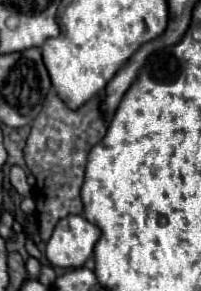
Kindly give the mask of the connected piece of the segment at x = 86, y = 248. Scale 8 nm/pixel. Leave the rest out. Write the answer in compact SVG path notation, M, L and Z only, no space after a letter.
M68 215L56 225L46 245L46 257L54 267L78 269L92 255L98 239L100 229L96 225L82 215Z

